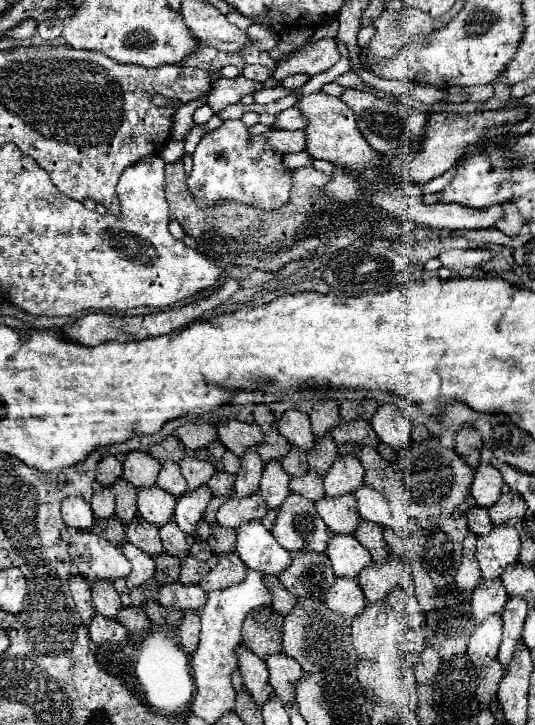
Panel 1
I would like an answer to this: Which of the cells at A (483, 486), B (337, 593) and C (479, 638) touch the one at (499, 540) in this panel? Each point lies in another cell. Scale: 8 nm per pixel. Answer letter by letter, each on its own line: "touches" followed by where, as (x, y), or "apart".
A: apart
B: apart
C: apart

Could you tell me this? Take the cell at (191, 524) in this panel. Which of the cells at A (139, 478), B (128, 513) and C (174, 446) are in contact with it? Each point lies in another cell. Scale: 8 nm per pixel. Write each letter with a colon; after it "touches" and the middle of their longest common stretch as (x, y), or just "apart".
A: apart
B: apart
C: apart

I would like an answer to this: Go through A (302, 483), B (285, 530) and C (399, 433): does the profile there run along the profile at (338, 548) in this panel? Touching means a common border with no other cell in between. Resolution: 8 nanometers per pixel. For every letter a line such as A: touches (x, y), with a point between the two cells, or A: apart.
A: apart
B: touches (327, 544)
C: apart

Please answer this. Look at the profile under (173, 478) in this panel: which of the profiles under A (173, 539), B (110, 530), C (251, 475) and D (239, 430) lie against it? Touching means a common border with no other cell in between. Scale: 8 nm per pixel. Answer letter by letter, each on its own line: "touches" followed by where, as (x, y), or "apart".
A: apart
B: apart
C: apart
D: apart

